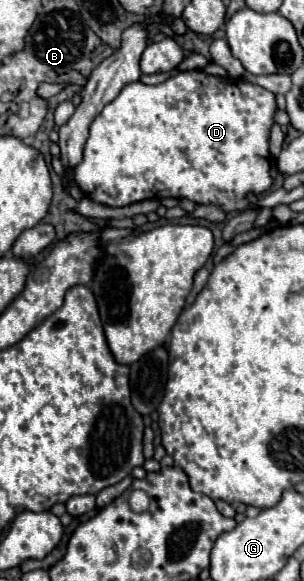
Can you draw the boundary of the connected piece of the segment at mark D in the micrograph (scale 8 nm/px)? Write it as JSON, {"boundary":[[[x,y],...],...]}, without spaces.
{"boundary":[[[202,70],[180,72],[158,86],[132,82],[92,122],[84,160],[74,170],[76,184],[90,200],[106,206],[126,206],[170,194],[178,200],[188,198],[196,204],[214,204],[224,212],[244,210],[250,206],[244,200],[246,192],[260,194],[272,184],[268,174],[268,136],[274,124],[274,110],[274,94],[262,86],[210,76]]]}

